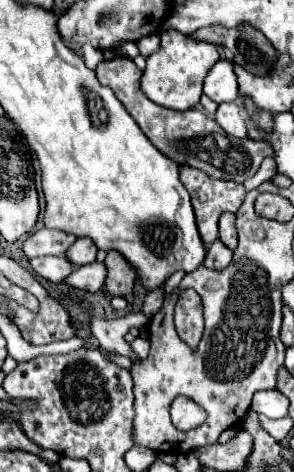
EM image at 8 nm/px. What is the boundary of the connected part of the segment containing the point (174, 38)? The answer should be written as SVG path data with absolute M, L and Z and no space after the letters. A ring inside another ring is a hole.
M176 30L160 34L162 44L158 52L146 58L146 70L142 72L142 92L156 104L170 110L190 110L196 108L202 96L202 84L210 68L220 60L214 44L192 40Z

